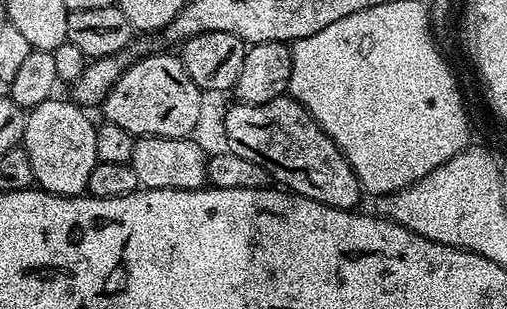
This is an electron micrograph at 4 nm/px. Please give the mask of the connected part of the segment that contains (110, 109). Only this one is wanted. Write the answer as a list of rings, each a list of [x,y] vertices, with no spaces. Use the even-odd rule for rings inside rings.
[[[146,55],[143,59],[135,58],[124,74],[112,85],[104,102],[100,104],[101,118],[112,125],[120,125],[120,129],[128,129],[135,137],[155,135],[156,137],[176,137],[185,139],[193,136],[194,126],[202,119],[202,99],[204,93],[188,77],[181,58],[174,55]]]

